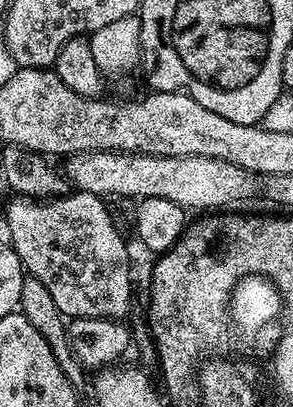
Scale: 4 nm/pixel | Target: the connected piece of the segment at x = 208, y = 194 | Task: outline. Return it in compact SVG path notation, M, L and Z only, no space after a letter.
M77 152L65 157L64 175L79 192L133 198L168 198L176 206L206 214L250 200L258 192L259 177L232 162L203 156L149 156L143 152Z

